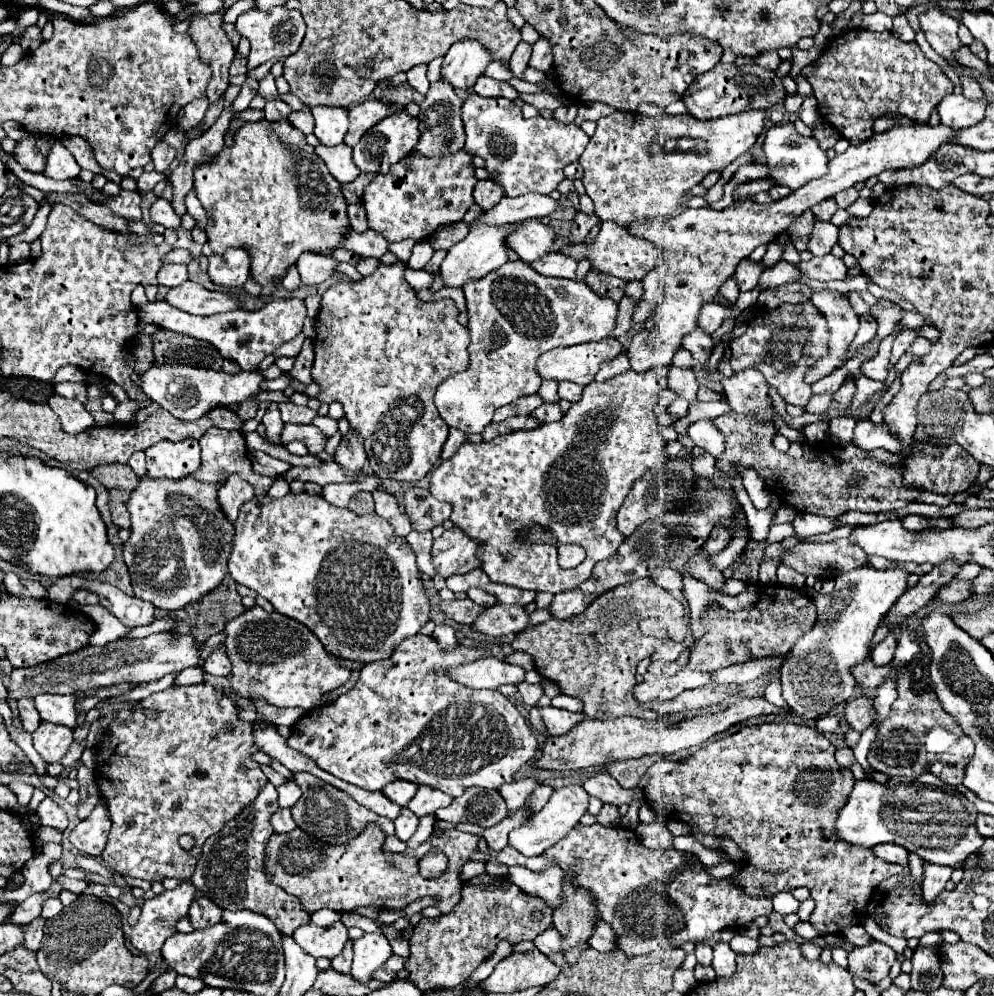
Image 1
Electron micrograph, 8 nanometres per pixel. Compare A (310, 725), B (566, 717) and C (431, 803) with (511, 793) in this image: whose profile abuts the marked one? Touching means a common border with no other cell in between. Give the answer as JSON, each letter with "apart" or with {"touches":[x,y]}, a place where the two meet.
{"A":{"touches":[505,783]},"B":"apart","C":"apart"}

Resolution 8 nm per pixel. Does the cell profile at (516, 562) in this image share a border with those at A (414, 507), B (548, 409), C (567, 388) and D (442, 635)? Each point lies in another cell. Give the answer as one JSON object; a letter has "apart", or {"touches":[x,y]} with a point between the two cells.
{"A":{"touches":[441,500]},"B":{"touches":[554,420]},"C":{"touches":[580,396]},"D":"apart"}

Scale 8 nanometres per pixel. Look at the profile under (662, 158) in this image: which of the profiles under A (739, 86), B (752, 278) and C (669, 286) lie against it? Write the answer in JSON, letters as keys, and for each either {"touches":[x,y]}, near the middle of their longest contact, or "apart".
{"A":{"touches":[726,115]},"B":"apart","C":{"touches":[656,218]}}

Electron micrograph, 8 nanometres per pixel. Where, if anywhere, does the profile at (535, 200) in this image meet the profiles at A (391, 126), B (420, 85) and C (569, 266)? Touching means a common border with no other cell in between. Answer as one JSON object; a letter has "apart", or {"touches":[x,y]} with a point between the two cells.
{"A":"apart","B":"apart","C":"apart"}

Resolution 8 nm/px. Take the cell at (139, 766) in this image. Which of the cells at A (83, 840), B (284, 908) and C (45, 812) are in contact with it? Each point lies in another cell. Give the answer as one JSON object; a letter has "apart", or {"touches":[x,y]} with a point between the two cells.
{"A":{"touches":[109,825]},"B":{"touches":[222,826]},"C":"apart"}

